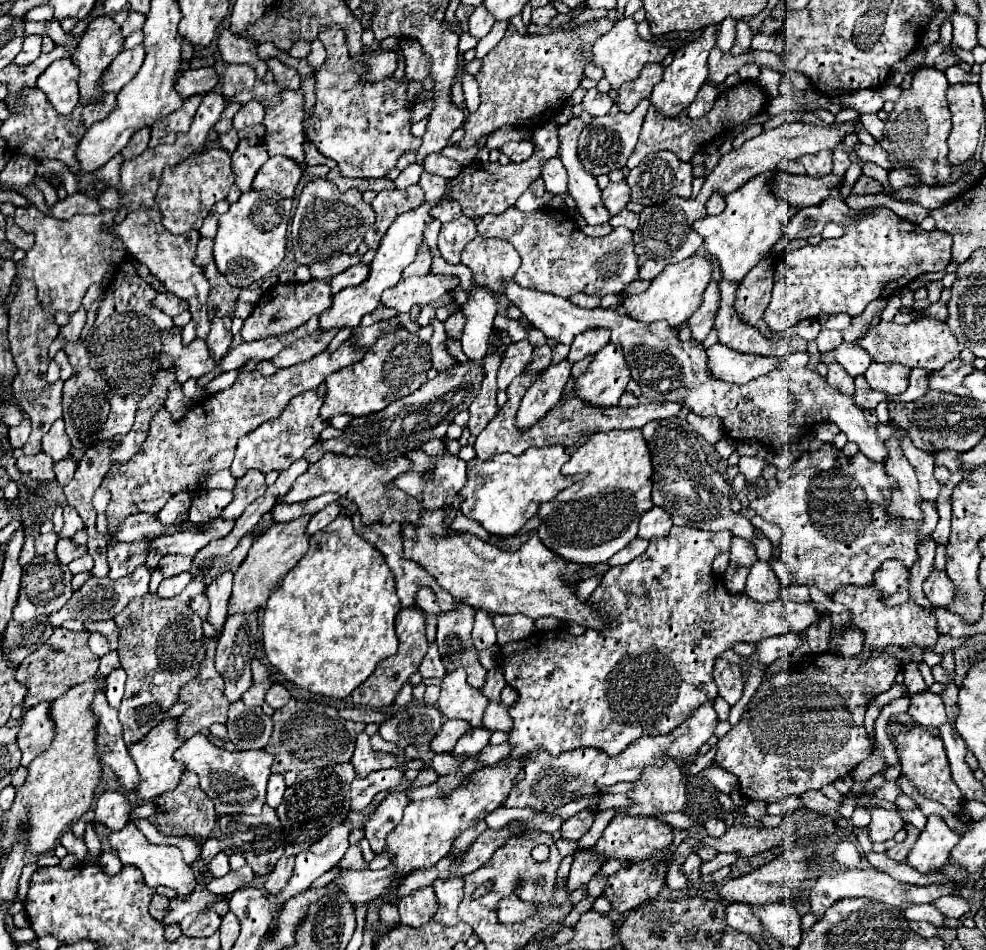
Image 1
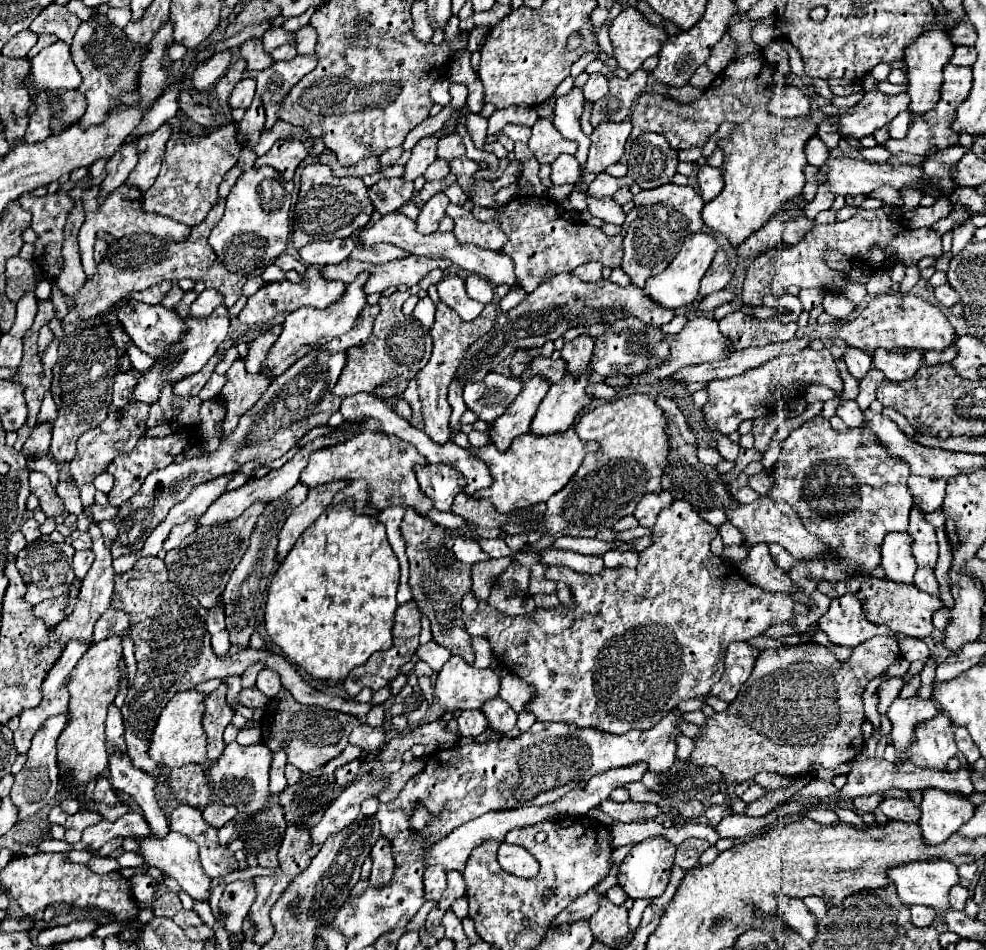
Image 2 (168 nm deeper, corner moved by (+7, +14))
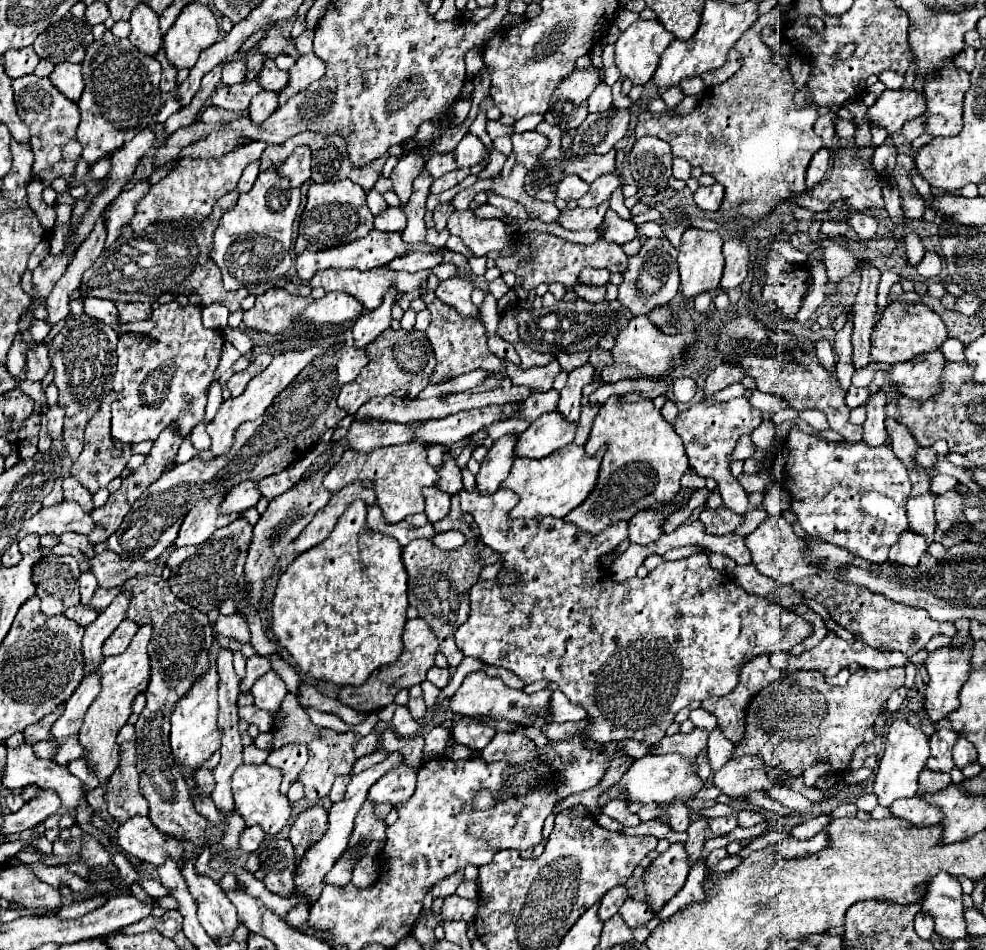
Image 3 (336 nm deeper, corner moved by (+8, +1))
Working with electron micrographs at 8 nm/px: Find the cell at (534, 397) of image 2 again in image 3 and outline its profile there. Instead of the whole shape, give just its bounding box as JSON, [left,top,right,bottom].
[476,433,518,493]

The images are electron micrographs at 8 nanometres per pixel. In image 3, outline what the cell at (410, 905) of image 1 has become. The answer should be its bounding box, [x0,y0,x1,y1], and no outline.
[430,871,464,899]

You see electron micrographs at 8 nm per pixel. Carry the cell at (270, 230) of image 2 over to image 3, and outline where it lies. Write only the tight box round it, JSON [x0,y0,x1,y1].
[210,169,300,291]

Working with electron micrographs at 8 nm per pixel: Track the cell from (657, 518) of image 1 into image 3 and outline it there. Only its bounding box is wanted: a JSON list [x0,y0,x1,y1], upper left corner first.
[628,507,676,545]

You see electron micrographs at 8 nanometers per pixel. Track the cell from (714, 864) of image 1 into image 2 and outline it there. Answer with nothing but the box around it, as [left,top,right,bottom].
[675,838,711,870]

